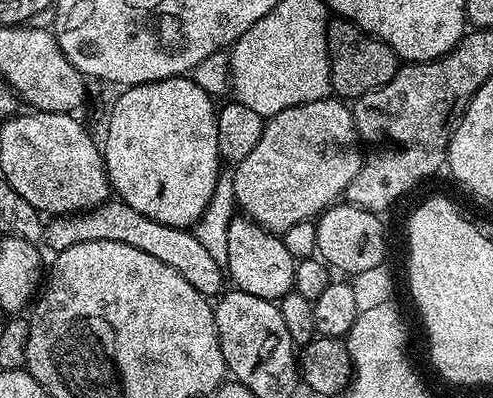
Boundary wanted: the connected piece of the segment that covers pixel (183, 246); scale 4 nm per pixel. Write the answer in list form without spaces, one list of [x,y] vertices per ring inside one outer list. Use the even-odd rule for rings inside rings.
[[[109,199],[103,205],[85,209],[82,213],[53,216],[44,226],[44,241],[52,251],[74,247],[74,243],[98,243],[99,241],[126,243],[126,247],[138,247],[138,251],[146,251],[146,255],[154,255],[154,259],[162,259],[166,267],[174,267],[174,271],[178,271],[178,275],[182,275],[182,279],[186,279],[186,283],[190,283],[194,291],[209,299],[215,298],[226,285],[225,270],[214,260],[209,251],[202,247],[195,232],[158,223],[158,219],[150,219],[150,215],[142,215],[142,211],[134,211],[134,207],[119,199]]]

